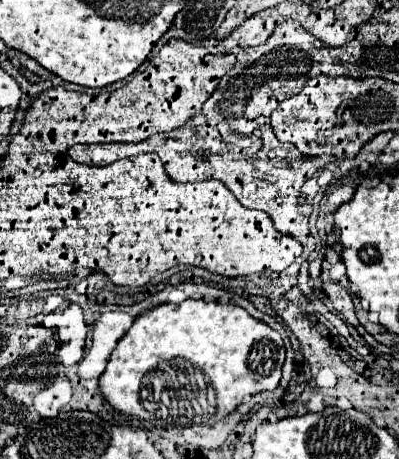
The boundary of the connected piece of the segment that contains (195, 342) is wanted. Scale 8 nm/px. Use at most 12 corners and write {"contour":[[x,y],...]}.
{"contour":[[187,299],[139,315],[99,381],[155,427],[279,385],[281,335]]}

